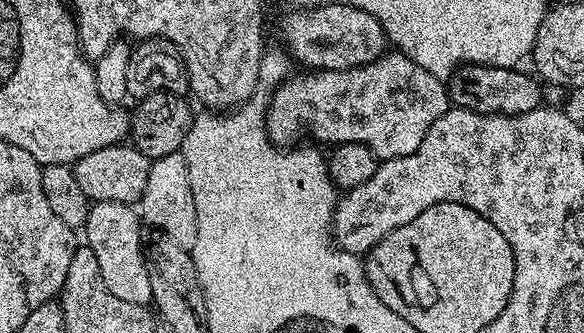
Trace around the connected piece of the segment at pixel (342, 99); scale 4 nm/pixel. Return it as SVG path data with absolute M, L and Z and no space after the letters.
M385 52L379 58L375 58L370 64L362 64L354 68L346 68L345 70L316 70L315 72L304 72L301 78L295 76L289 77L280 83L275 90L271 91L268 98L268 108L264 116L264 127L268 130L268 138L273 146L281 148L291 147L293 144L299 143L309 134L311 141L316 144L324 144L320 142L328 142L327 144L339 144L349 142L350 144L366 144L366 148L370 148L370 152L374 152L377 160L385 158L397 158L398 156L410 156L410 152L414 152L422 144L422 140L426 140L426 132L430 132L430 128L434 128L434 120L438 120L450 108L449 91L446 89L445 83L432 75L426 68L417 66L416 61L408 57L407 54L399 52Z

